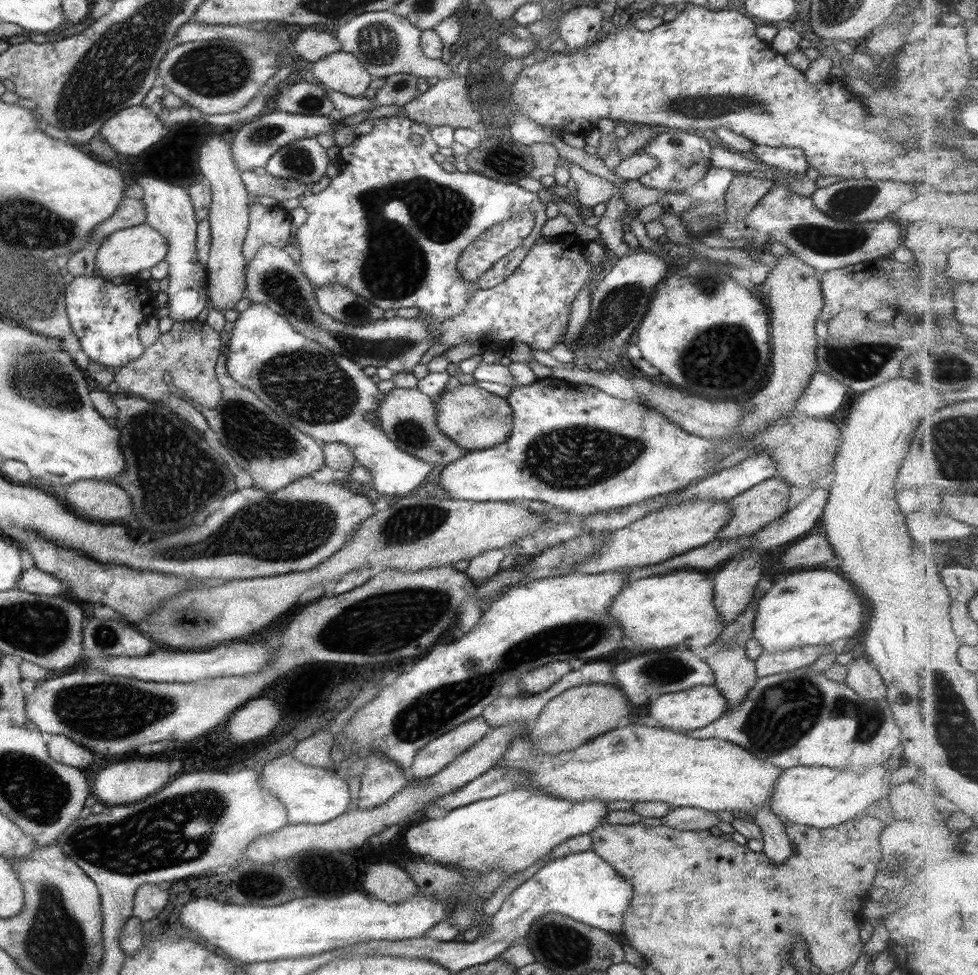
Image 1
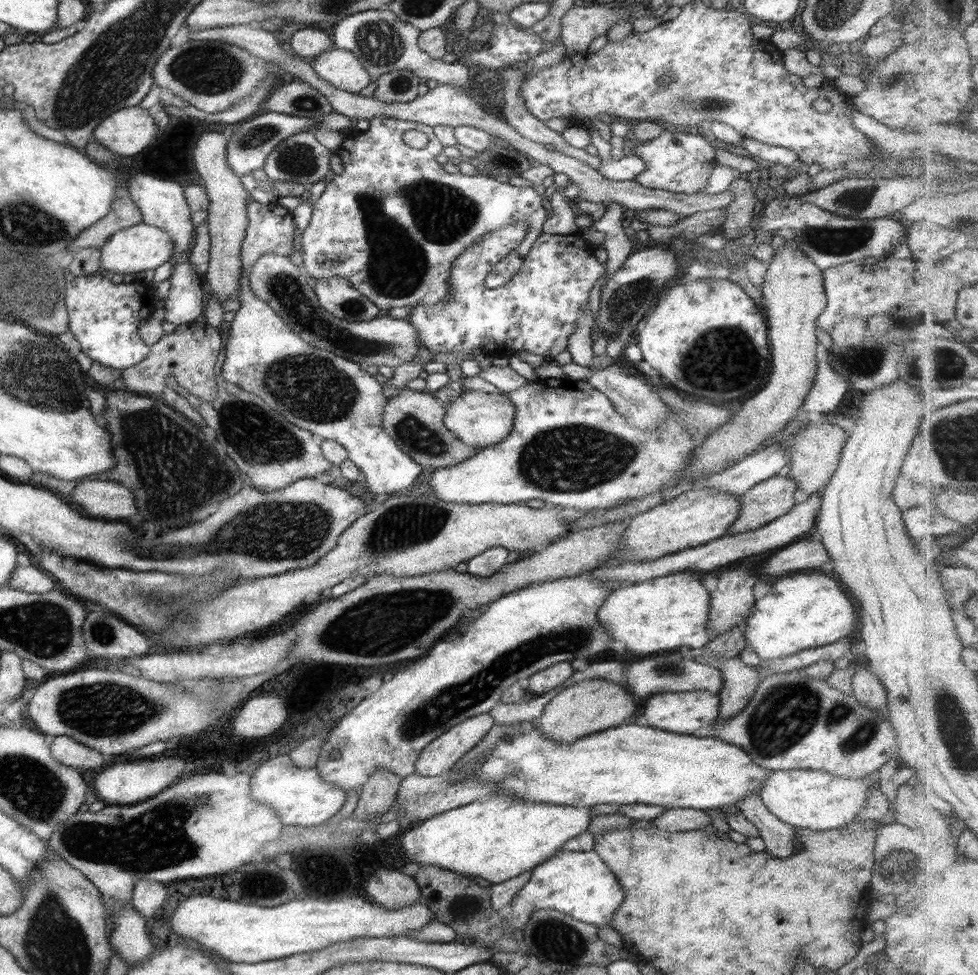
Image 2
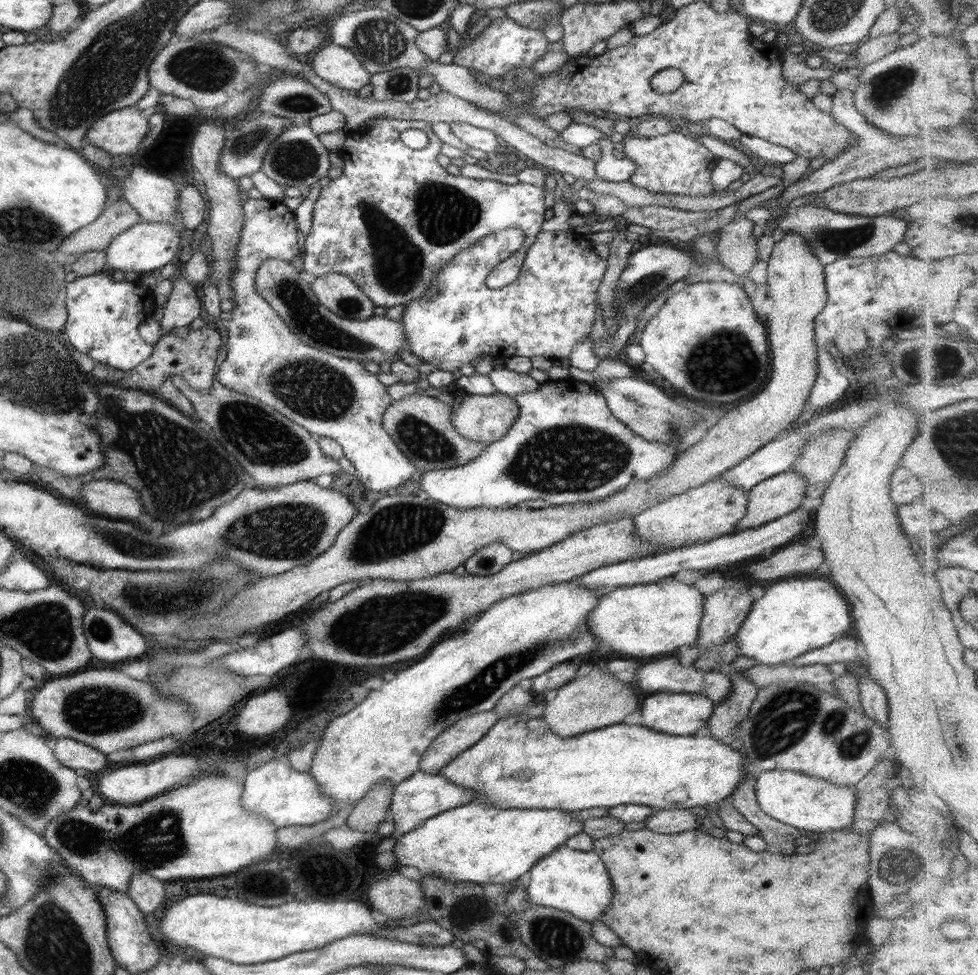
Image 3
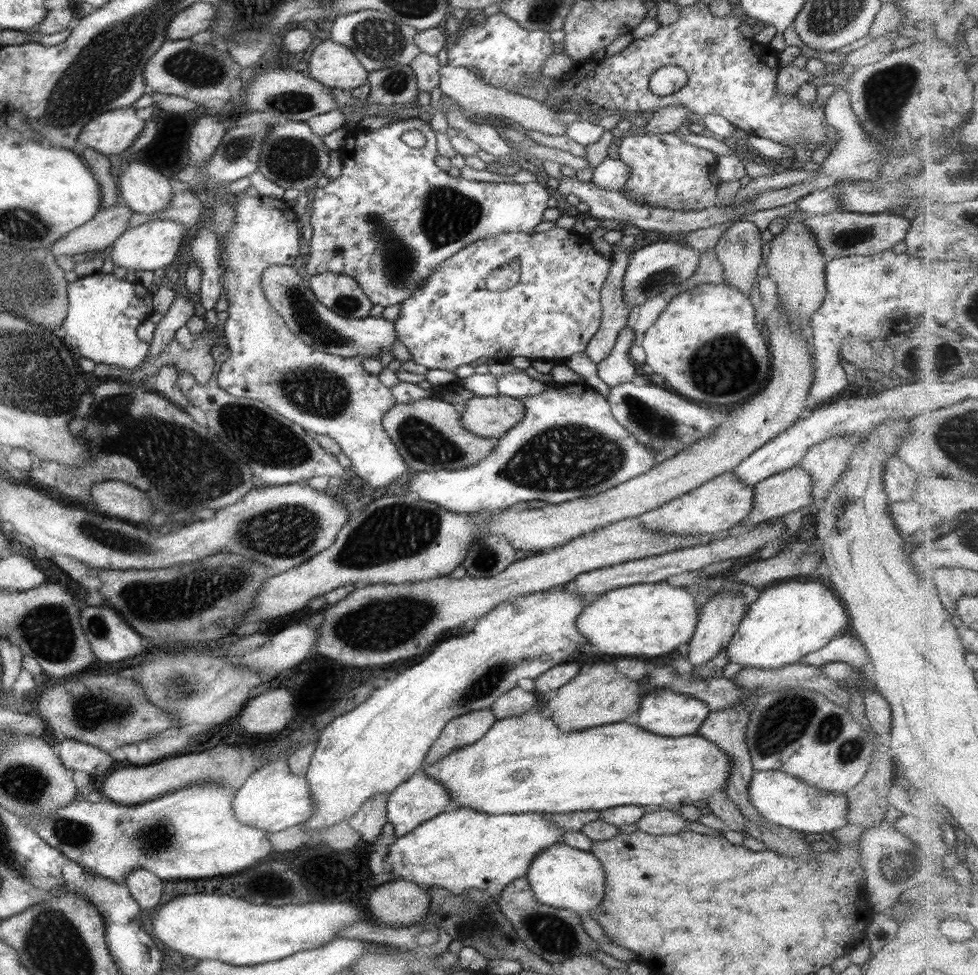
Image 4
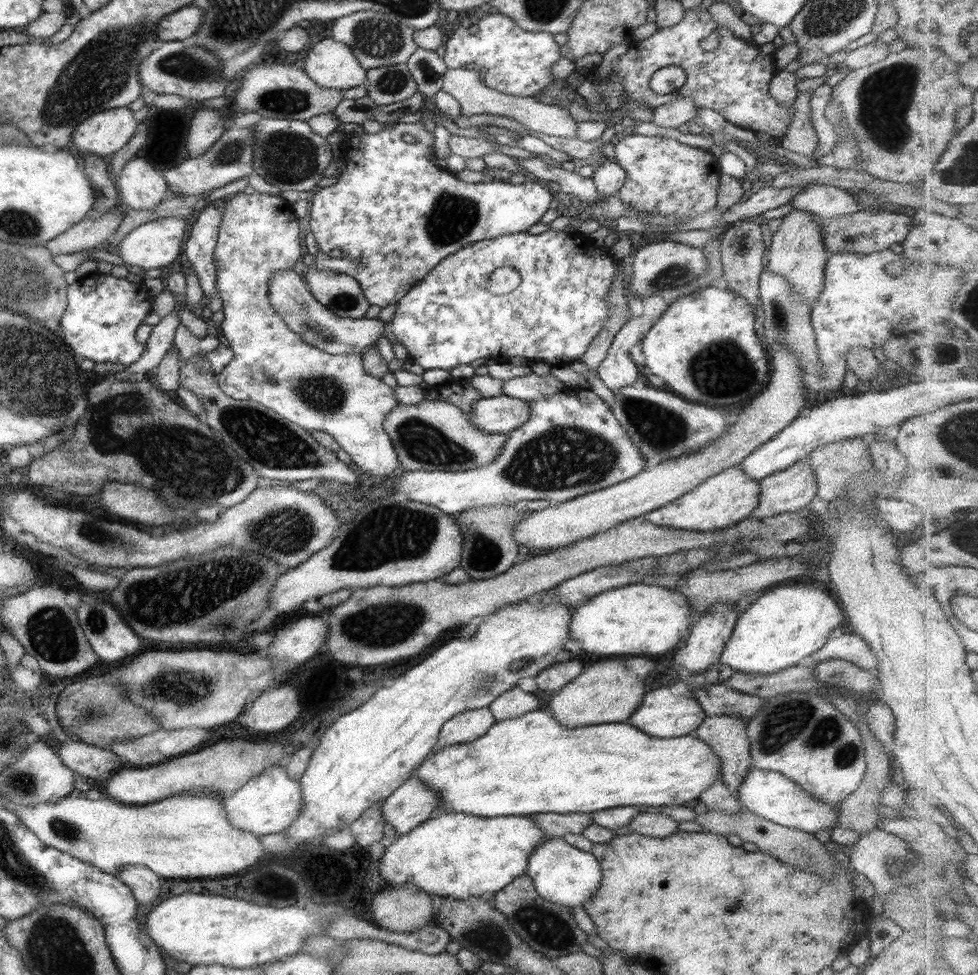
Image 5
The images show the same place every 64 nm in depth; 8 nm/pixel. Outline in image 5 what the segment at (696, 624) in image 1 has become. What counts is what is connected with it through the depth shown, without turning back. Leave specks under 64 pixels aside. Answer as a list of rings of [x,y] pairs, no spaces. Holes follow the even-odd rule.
[[[641,583],[629,584],[597,593],[581,606],[571,612],[568,625],[568,638],[575,640],[583,652],[593,654],[670,654],[675,649],[675,643],[684,640],[689,634],[689,607],[683,595],[661,587],[644,586]]]

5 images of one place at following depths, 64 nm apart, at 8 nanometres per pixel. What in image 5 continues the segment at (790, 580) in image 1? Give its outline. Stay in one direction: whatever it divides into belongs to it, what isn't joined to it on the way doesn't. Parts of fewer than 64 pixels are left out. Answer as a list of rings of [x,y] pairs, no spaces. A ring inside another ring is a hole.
[[[799,584],[769,589],[739,615],[718,662],[743,674],[773,674],[817,652],[829,632],[842,621],[839,604],[831,592],[825,594],[813,586]]]

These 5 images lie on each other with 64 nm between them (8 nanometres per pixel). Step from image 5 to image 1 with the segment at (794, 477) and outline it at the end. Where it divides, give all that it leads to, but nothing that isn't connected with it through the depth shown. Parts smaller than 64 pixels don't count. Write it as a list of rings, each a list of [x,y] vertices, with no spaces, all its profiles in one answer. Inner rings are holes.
[[[771,477],[755,486],[749,487],[749,490],[742,492],[728,501],[732,517],[729,522],[715,535],[715,540],[735,538],[738,536],[751,536],[760,528],[769,524],[773,519],[779,518],[785,514],[789,508],[789,487],[787,483],[779,480],[777,477]]]

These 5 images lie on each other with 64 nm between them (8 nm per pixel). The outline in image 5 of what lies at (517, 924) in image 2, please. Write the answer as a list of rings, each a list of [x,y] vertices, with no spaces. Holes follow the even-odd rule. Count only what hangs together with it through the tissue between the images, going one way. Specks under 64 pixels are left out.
[[[545,837],[539,841],[527,857],[524,872],[533,881],[537,894],[555,904],[573,907],[582,906],[590,899],[600,883],[601,871],[596,858],[581,852],[558,837]]]

